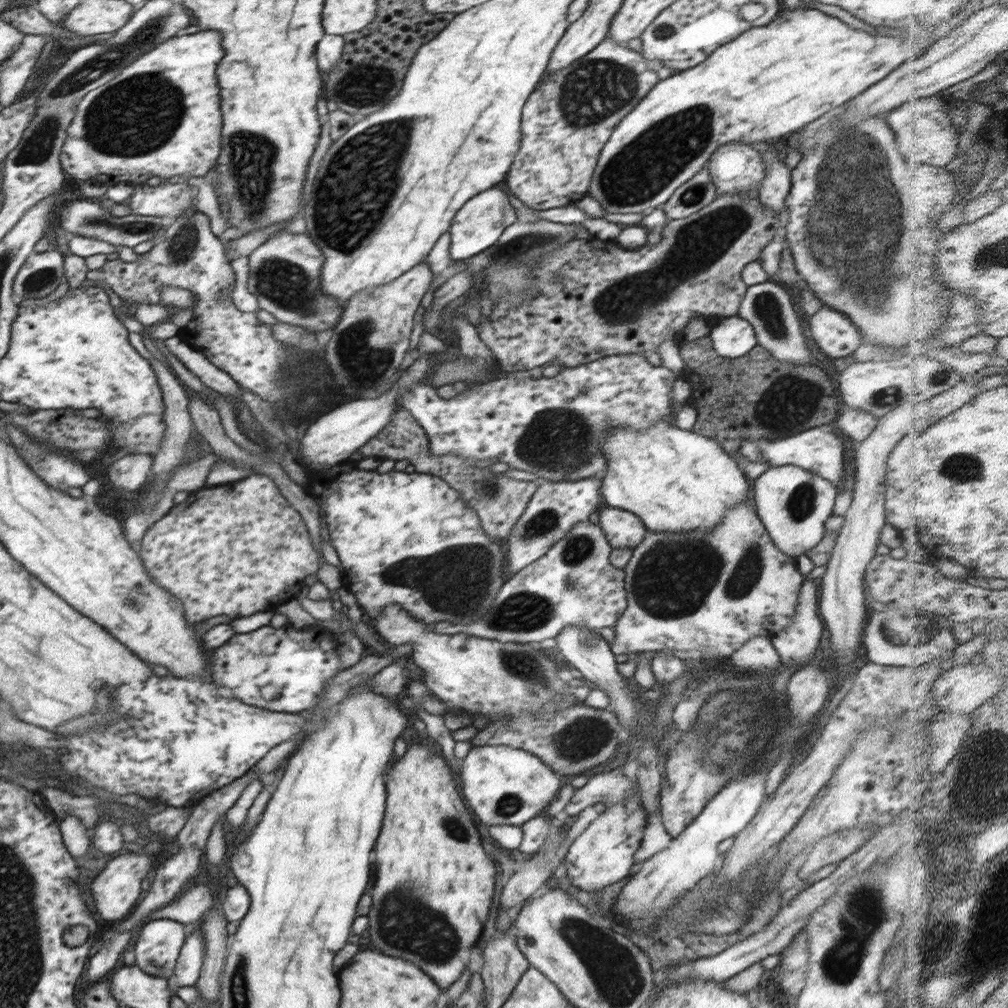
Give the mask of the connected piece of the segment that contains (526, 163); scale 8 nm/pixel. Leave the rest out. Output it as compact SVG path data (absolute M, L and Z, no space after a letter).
M606 37L592 52L541 81L523 106L521 145L503 183L506 190L534 210L558 208L583 199L592 182L598 155L614 126L658 84L658 76L648 69L647 61L639 52Z

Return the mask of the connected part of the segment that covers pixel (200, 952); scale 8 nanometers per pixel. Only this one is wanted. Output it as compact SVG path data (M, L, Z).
M196 928L185 937L173 978L167 980L167 988L171 996L174 996L178 988L193 986L198 980L203 960L205 957L205 938L203 932Z

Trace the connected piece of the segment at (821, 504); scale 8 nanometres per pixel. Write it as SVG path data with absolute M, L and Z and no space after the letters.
M784 465L769 467L757 479L754 479L753 506L760 517L762 524L768 531L772 542L788 556L804 555L812 550L822 539L825 533L825 524L830 515L833 515L835 498L839 493L838 488L829 480L818 474L800 468L798 465Z

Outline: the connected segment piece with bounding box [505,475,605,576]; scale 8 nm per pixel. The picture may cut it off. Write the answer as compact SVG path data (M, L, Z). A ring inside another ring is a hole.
M601 475L576 481L539 481L534 496L526 506L526 511L516 522L512 532L505 537L508 538L507 576L520 572L535 560L542 558L573 529L575 524L586 522L592 513L599 511L601 506L605 505L601 486Z

